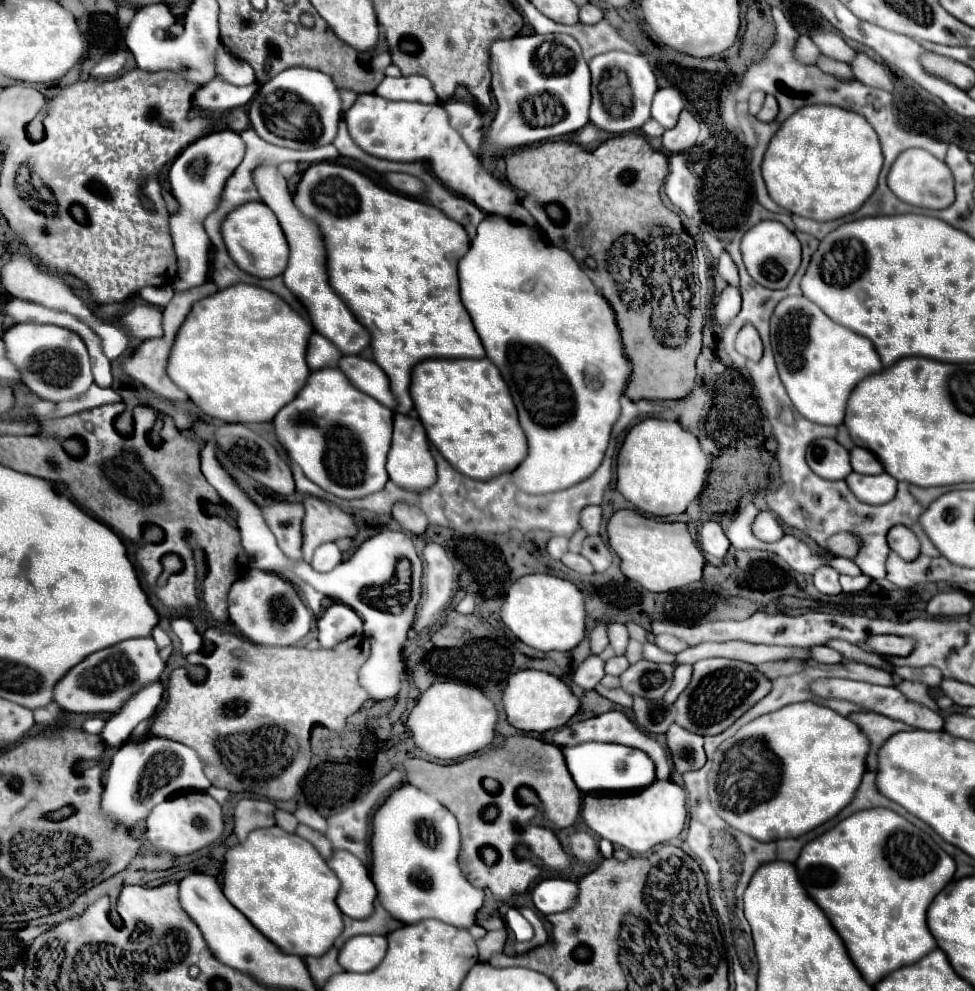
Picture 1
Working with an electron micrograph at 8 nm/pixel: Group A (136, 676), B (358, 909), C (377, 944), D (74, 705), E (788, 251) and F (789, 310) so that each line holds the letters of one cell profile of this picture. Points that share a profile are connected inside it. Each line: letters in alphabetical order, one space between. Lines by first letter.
A D
B
C
E
F

